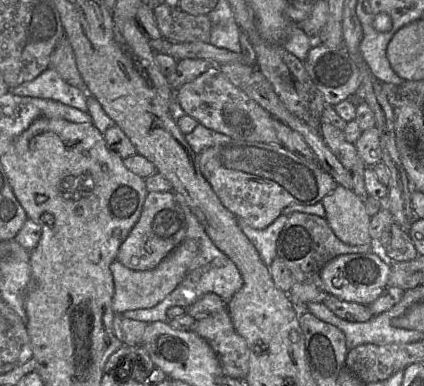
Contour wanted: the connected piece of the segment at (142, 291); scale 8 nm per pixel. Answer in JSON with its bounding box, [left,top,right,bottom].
[110,238,198,313]

